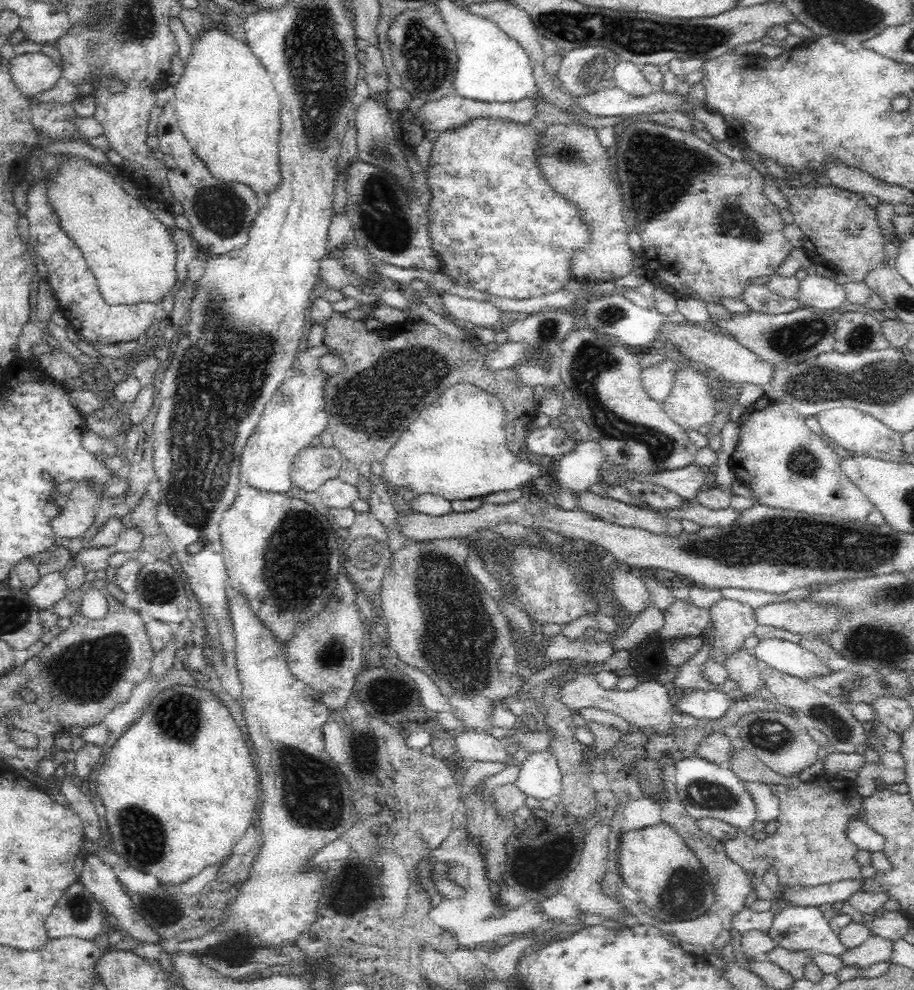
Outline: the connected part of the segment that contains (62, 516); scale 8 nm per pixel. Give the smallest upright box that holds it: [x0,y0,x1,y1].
[50,484,98,540]

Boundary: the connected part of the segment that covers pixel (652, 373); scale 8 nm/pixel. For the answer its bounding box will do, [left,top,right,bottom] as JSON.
[642,359,676,405]

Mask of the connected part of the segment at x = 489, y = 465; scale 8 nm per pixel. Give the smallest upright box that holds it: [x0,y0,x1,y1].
[382,383,540,502]

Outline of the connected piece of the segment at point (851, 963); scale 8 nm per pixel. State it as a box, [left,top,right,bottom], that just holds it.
[838,935,892,969]

